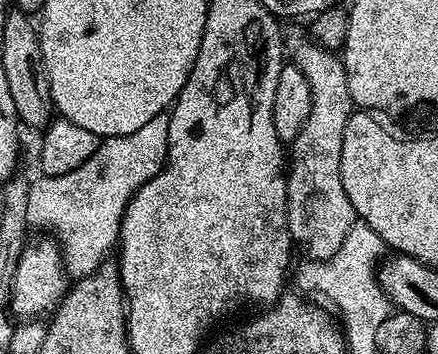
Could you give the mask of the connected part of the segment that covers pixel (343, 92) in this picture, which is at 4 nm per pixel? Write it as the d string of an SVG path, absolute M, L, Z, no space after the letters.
M310 35L290 36L285 40L290 63L297 65L309 81L313 94L311 113L301 126L301 134L290 141L287 168L287 229L292 241L309 260L328 260L337 254L345 234L357 223L353 202L341 186L341 142L353 111L349 82L342 59L321 48Z

